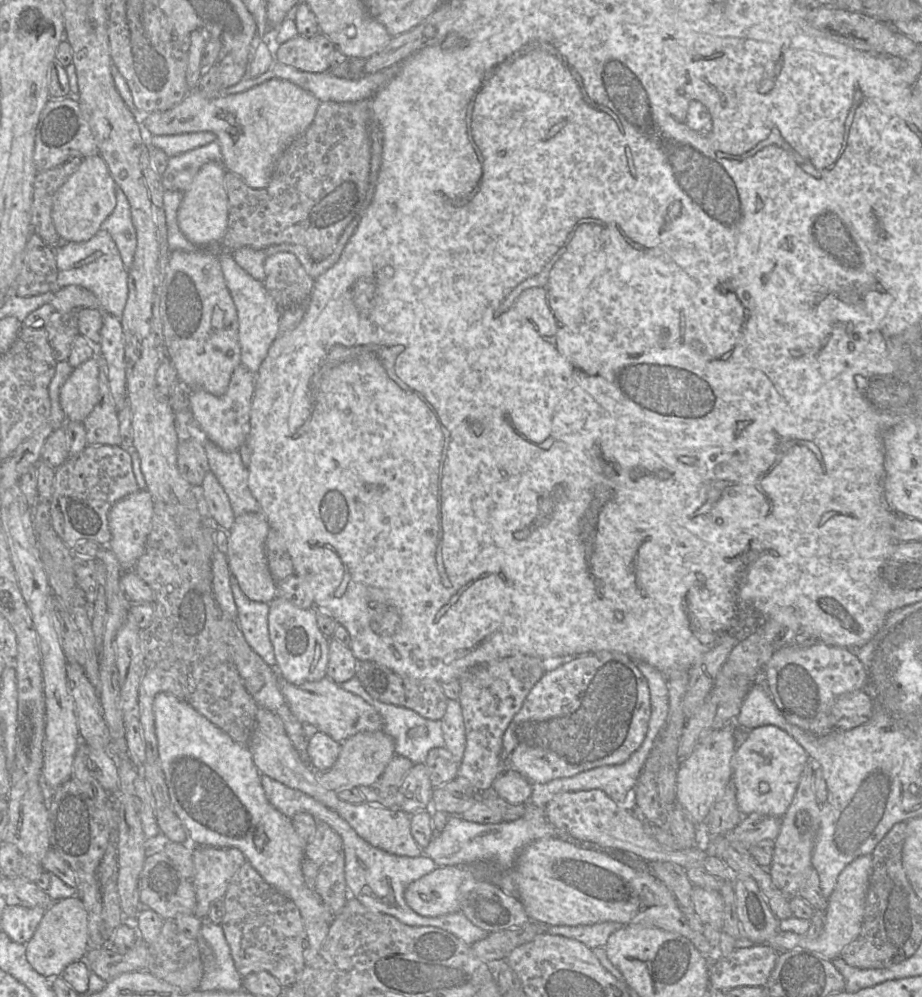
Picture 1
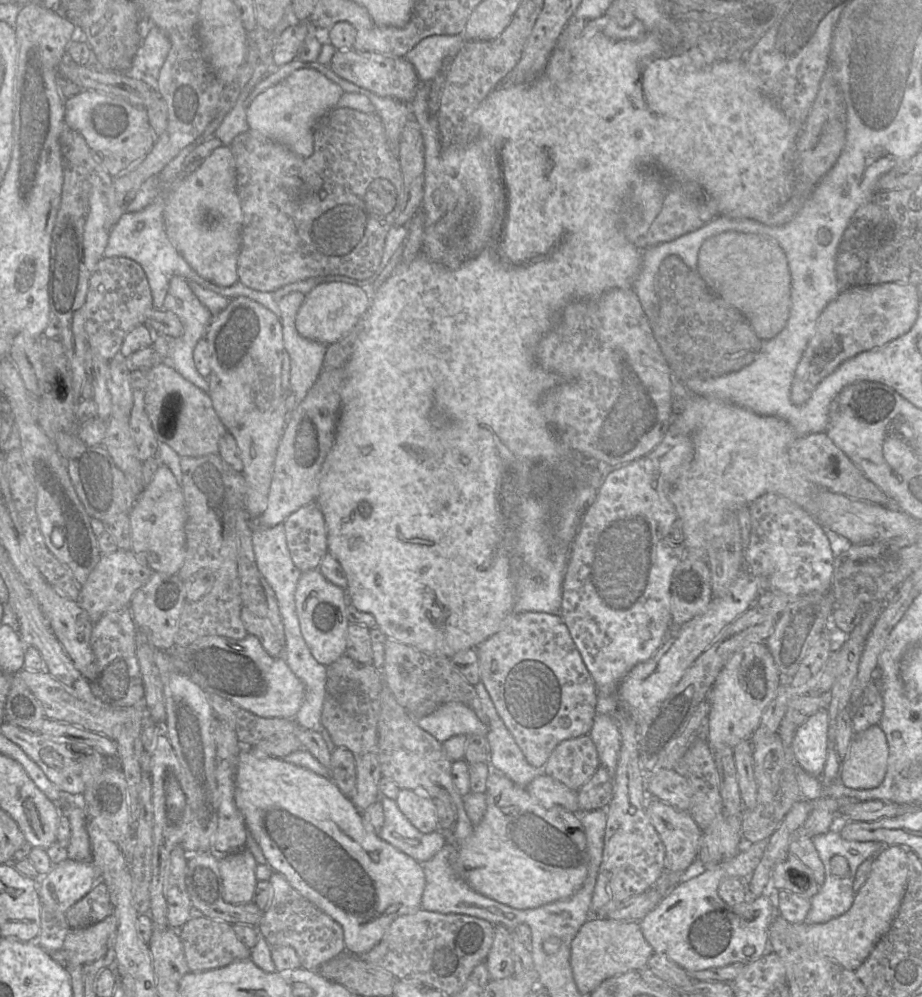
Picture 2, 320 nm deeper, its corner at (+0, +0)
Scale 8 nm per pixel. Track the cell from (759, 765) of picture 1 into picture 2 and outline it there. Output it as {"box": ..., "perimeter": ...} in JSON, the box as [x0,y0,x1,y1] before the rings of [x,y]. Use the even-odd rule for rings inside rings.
{"box":[791,709,830,777],"perimeter":[[[826,709],[820,710],[800,725],[791,743],[794,759],[806,773],[820,777],[827,758],[830,720]]]}

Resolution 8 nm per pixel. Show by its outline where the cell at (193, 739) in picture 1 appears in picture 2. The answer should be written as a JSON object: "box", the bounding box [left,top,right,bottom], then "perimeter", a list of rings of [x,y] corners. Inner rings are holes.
{"box":[234,747,426,955],"perimeter":[[[246,747],[238,756],[234,801],[272,870],[284,876],[299,894],[341,925],[345,953],[363,955],[369,952],[397,917],[422,909],[426,885],[423,864],[382,840],[365,824],[362,812],[331,778],[280,758],[258,755]]]}

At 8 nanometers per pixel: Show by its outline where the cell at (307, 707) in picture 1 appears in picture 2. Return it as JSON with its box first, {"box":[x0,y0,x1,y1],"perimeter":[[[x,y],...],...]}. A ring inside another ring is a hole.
{"box":[167,634,305,719],"perimeter":[[[250,634],[235,640],[222,636],[205,636],[184,647],[167,649],[176,671],[205,692],[228,699],[238,707],[264,718],[293,719],[298,713],[305,688],[283,657],[272,657],[259,640]]]}

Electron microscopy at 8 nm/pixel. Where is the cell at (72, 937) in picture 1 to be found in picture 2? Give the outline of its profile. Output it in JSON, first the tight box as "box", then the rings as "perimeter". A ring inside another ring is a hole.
{"box":[62,914,117,966],"perimeter":[[[110,914],[104,920],[83,927],[72,928],[65,937],[62,950],[73,965],[84,966],[99,959],[108,940],[114,940],[117,920]]]}

